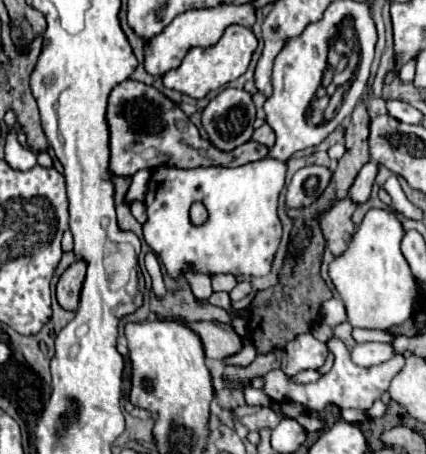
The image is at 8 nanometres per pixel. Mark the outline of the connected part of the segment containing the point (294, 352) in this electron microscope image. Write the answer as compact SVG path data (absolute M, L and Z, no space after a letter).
M311 333L299 335L285 345L281 369L285 375L295 375L303 369L319 369L327 359L327 345Z

